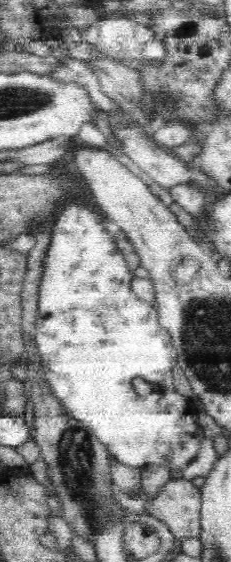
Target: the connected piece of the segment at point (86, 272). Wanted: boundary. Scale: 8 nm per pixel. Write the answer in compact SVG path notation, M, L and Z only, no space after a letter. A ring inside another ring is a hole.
M71 203L65 205L65 210L58 216L57 222L51 228L53 236L50 239L50 245L45 261L45 268L42 274L40 291L38 294L38 314L36 320L36 343L39 354L43 360L42 370L45 372L47 383L51 388L52 394L61 402L61 405L67 411L67 414L75 417L82 425L91 431L98 442L105 445L105 452L109 455L109 460L129 468L142 469L145 466L165 466L170 472L174 470L183 470L196 460L196 456L200 453L203 443L207 440L204 431L197 420L189 420L189 404L187 398L183 394L175 392L175 384L173 384L173 358L177 356L169 333L159 324L156 307L147 301L142 301L131 291L130 282L135 277L134 273L127 268L125 258L112 238L112 230L110 226L103 226L101 223L101 215L97 211L93 211L91 207L81 206L79 203ZM141 378L147 384L155 384L155 390L161 394L161 398L143 398L137 396L137 390L133 386L133 380Z

